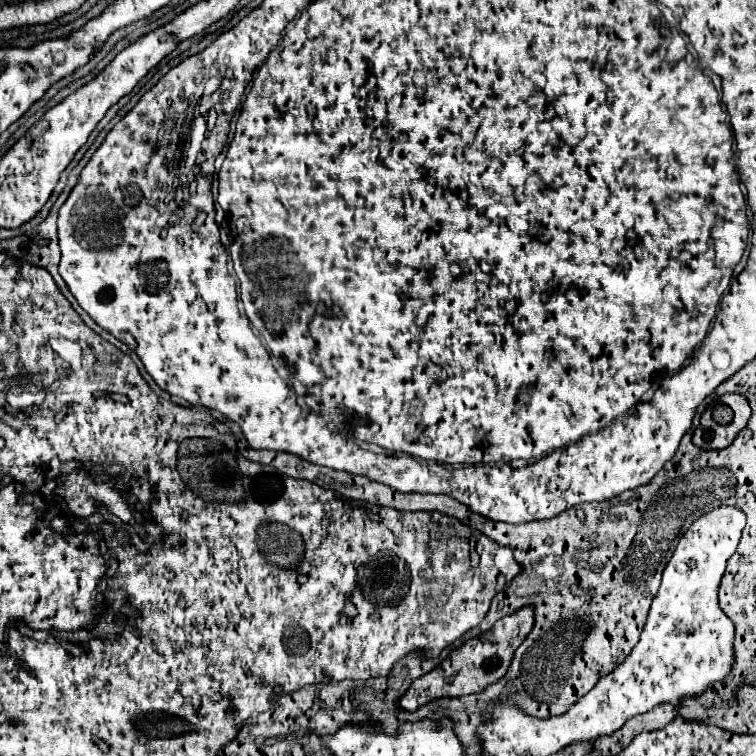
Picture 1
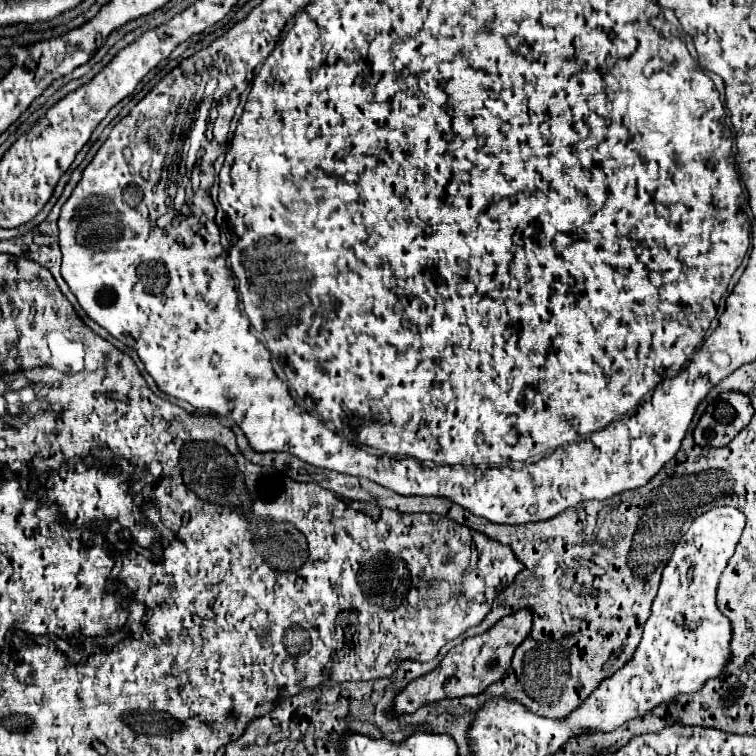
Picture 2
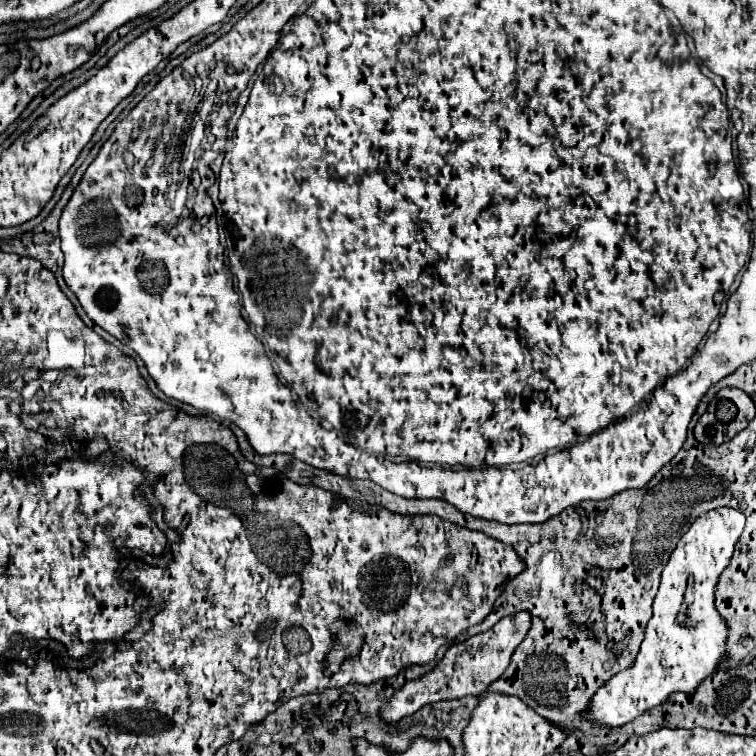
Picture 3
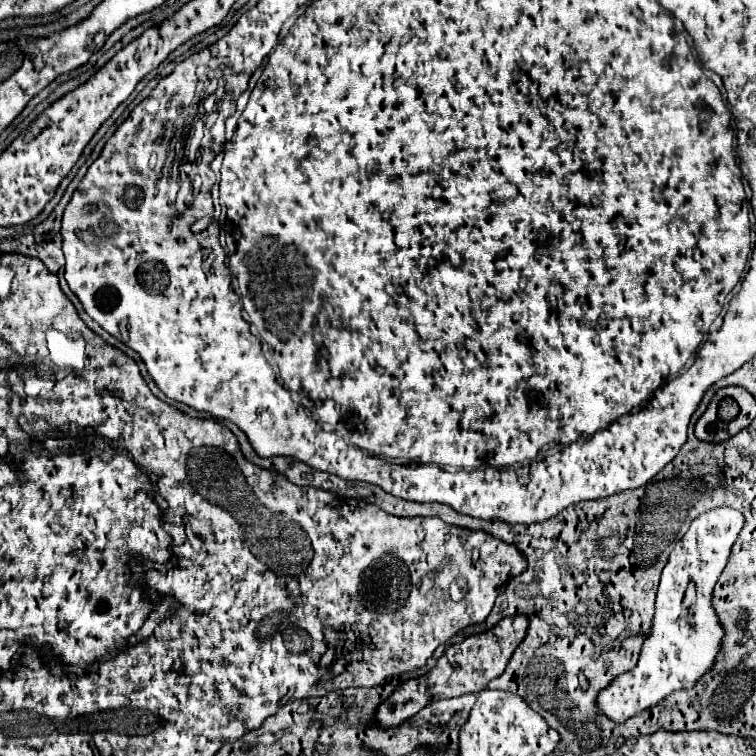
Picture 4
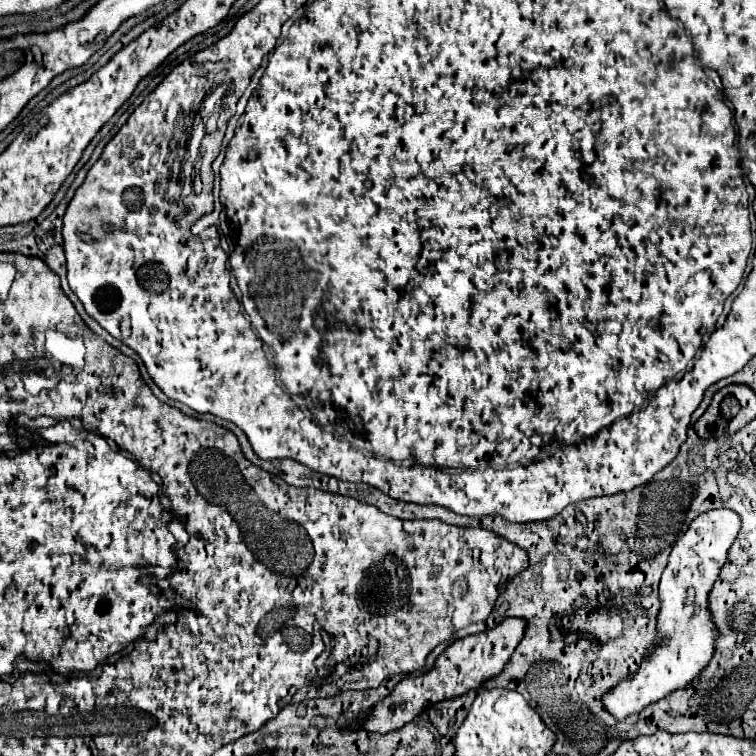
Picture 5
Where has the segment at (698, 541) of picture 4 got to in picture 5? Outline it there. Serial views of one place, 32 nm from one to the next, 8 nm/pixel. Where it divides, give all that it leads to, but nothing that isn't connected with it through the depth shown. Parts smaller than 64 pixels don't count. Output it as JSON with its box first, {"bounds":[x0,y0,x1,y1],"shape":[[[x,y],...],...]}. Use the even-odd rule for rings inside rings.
{"bounds":[602,510,740,718],"shape":[[[710,510],[702,516],[698,516],[690,528],[686,530],[686,534],[676,542],[676,546],[670,552],[668,558],[668,566],[662,574],[660,580],[660,614],[658,614],[658,630],[660,630],[660,644],[656,646],[654,654],[650,654],[648,660],[644,660],[644,664],[640,666],[640,670],[628,678],[622,680],[614,690],[608,692],[608,696],[602,700],[606,710],[614,716],[614,718],[626,718],[634,712],[640,712],[644,706],[658,702],[660,698],[664,698],[666,694],[670,694],[676,688],[688,688],[690,682],[700,674],[700,670],[710,662],[710,658],[714,656],[714,642],[718,636],[718,630],[712,624],[710,618],[710,610],[708,610],[708,592],[716,580],[716,576],[720,574],[720,568],[724,566],[728,548],[732,546],[732,542],[736,540],[740,530],[740,516],[732,510]]]}

